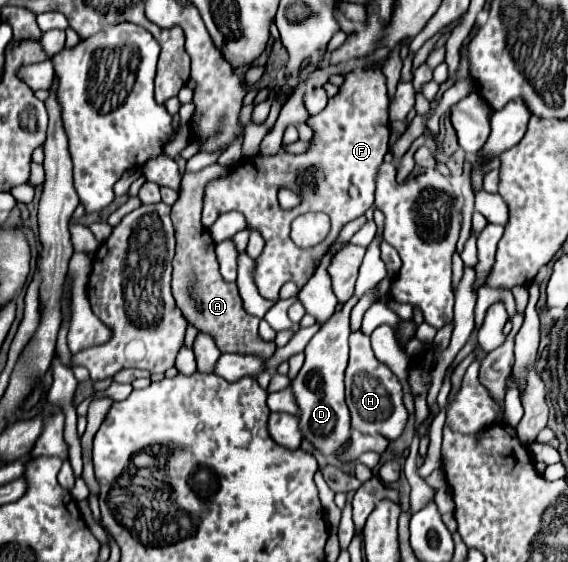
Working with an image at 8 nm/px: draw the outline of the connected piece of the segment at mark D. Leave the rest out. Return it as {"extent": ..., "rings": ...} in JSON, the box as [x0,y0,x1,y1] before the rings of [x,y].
{"extent":[292,296,358,458],"rings":[[[352,296],[340,312],[336,312],[316,334],[314,338],[308,342],[304,354],[306,354],[306,362],[300,368],[298,376],[292,380],[292,394],[296,398],[296,404],[300,408],[300,432],[304,436],[304,440],[308,440],[312,444],[312,448],[316,448],[318,452],[322,452],[326,458],[328,456],[336,456],[348,442],[350,442],[350,412],[348,406],[344,402],[344,370],[346,370],[346,362],[348,362],[348,334],[350,334],[350,310],[352,306],[358,302],[358,296]]]}

